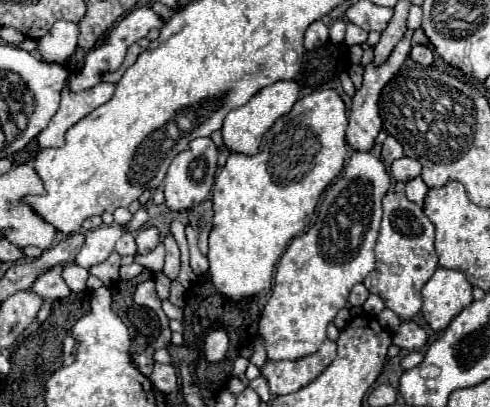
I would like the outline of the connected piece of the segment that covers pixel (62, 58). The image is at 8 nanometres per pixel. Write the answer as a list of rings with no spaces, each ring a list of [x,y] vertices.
[[[57,21],[45,37],[37,41],[37,53],[47,63],[65,63],[77,47],[79,27],[71,21]]]

